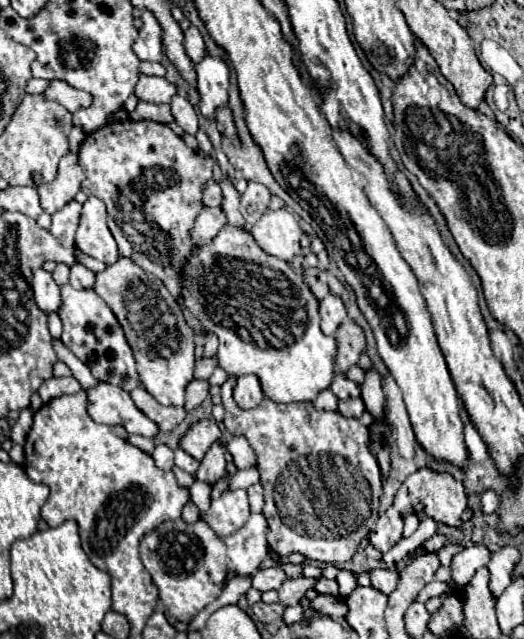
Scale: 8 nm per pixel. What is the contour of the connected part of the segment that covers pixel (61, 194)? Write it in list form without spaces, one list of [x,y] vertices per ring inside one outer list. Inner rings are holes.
[[[69,152],[59,162],[57,178],[51,184],[37,186],[39,198],[41,198],[41,208],[47,214],[55,214],[59,208],[63,208],[67,202],[71,202],[75,198],[75,194],[81,188],[83,178],[85,178],[85,174],[77,162],[77,154]]]

